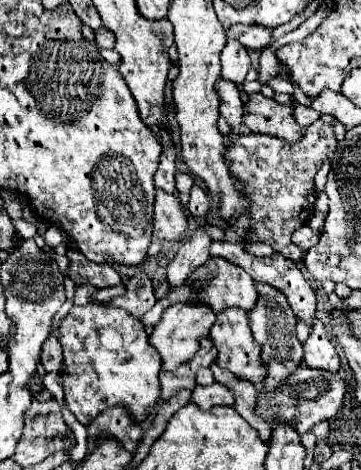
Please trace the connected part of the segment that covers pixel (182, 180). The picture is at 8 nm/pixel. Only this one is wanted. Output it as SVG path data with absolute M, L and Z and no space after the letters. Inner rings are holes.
M182 172L176 174L176 190L180 194L188 194L190 188L192 188L192 184L194 184L194 180L192 180L190 174L182 174Z

